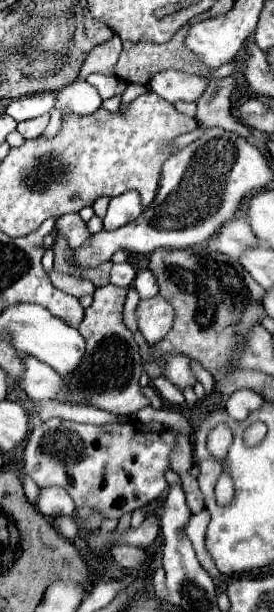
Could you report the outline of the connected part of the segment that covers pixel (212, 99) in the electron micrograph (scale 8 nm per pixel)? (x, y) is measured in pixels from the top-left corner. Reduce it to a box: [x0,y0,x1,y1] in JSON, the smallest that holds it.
[195,77,249,135]

